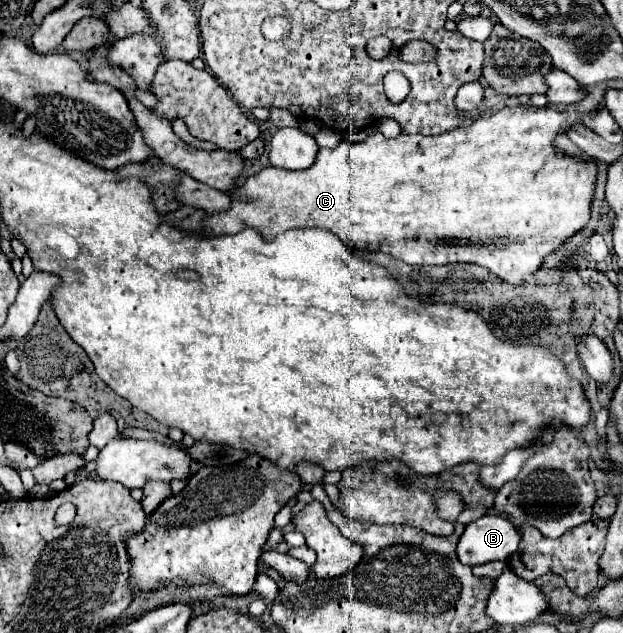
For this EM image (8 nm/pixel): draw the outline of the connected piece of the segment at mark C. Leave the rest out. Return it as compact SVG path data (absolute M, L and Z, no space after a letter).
M599 84L595 88L587 90L587 98L583 98L581 102L573 104L573 106L543 106L543 108L535 108L535 106L519 105L515 108L505 106L503 110L491 114L491 116L479 116L477 120L473 120L469 126L459 126L447 134L439 134L439 136L423 136L423 134L399 134L397 138L385 138L377 128L369 130L369 138L365 142L357 142L351 144L347 140L339 142L339 146L335 148L323 148L317 154L315 164L309 170L299 170L299 172L291 172L291 170L279 170L279 168L265 168L259 174L251 176L245 180L245 184L237 190L237 196L251 196L251 202L241 202L239 198L233 198L231 208L225 212L215 212L207 218L205 224L205 234L237 234L245 228L255 228L263 234L265 240L273 240L277 234L283 234L291 228L325 228L331 230L335 236L339 236L343 240L345 246L349 246L351 250L371 250L375 248L375 242L379 242L379 250L383 250L385 254L391 254L407 264L413 266L441 266L441 264L451 264L451 262L471 262L471 264L479 264L483 268L487 268L489 272L497 274L501 280L509 282L509 284L525 284L527 278L531 278L545 262L545 258L555 252L559 246L565 244L567 238L571 238L573 234L577 234L579 230L583 230L591 218L591 204L593 204L593 194L595 194L595 180L597 180L597 160L593 158L577 158L567 154L565 150L561 150L555 144L555 136L565 134L579 118L583 118L585 114L591 114L601 102L603 102L603 92L605 88Z

